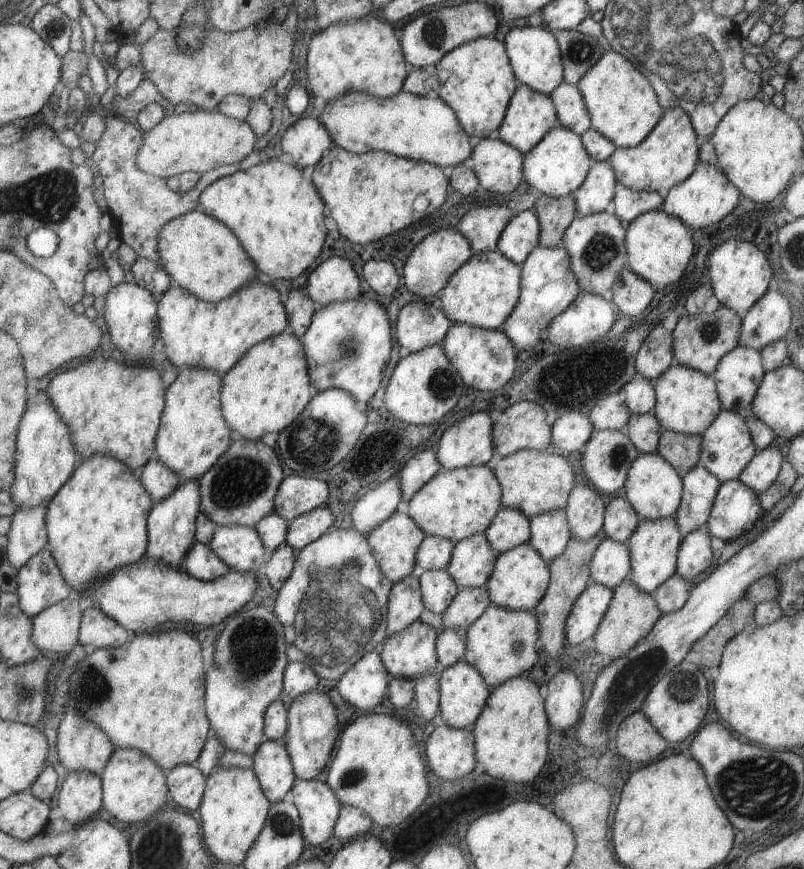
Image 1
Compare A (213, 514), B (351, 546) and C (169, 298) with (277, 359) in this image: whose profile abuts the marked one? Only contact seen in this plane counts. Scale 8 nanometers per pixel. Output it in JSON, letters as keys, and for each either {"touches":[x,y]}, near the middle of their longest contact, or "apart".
{"A":{"touches":[248,439]},"B":"apart","C":{"touches":[252,345]}}

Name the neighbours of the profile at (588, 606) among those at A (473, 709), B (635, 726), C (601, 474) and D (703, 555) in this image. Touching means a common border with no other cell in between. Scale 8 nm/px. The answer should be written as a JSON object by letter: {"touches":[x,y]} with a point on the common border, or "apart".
{"A":"apart","B":"apart","C":"apart","D":"apart"}

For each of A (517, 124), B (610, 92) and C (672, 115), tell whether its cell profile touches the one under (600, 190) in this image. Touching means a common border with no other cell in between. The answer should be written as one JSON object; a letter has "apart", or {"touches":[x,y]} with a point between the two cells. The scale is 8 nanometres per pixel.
{"A":"apart","B":"apart","C":{"touches":[612,169]}}

